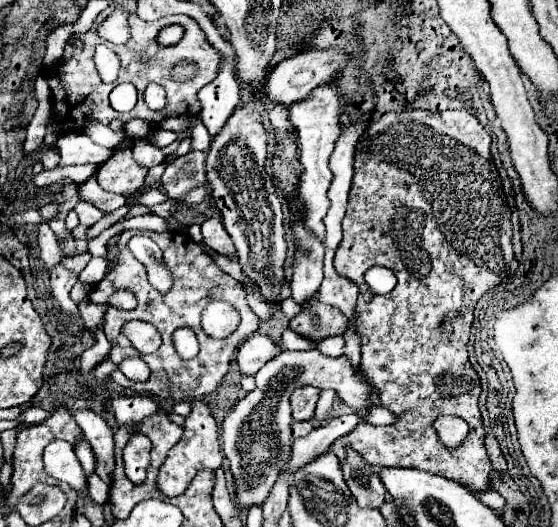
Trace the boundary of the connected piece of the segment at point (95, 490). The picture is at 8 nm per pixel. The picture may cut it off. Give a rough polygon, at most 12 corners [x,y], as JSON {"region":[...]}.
{"region":[[91,472],[89,494],[93,500],[105,504],[109,484]]}

